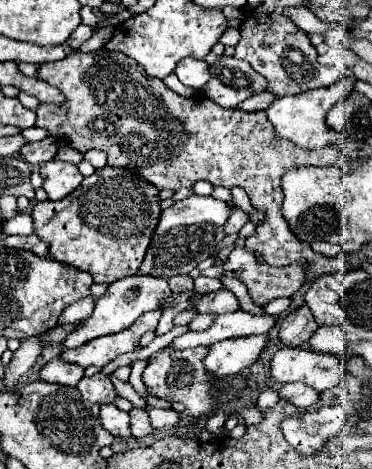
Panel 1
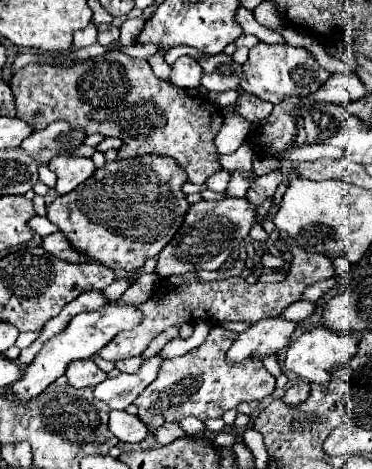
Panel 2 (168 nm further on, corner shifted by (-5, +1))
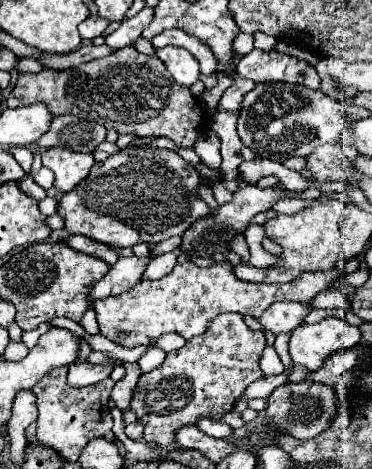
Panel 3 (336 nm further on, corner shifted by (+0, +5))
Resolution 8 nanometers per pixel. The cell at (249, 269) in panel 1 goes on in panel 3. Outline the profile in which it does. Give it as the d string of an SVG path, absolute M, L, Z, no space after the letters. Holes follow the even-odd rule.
M227 260L215 262L207 268L183 262L177 264L169 276L155 282L139 280L125 294L93 302L93 308L97 314L100 334L125 348L133 348L133 346L149 346L153 340L169 332L177 332L185 340L191 340L203 334L207 322L211 322L215 316L223 312L249 314L257 320L273 302L279 300L309 302L319 292L337 288L341 280L343 280L343 294L347 298L353 296L355 288L345 282L345 272L341 268L331 268L323 272L305 272L289 284L249 284L233 276L233 266Z

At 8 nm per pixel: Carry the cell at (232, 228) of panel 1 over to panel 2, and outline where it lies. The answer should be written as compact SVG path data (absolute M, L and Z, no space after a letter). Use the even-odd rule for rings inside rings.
M270 172L266 176L260 176L260 178L256 178L252 182L252 186L250 186L248 194L246 194L246 200L254 202L254 206L260 206L264 200L268 200L276 192L276 188L278 188L278 184L282 180L292 180L292 178L298 178L298 174L292 174L292 172L284 172L284 174L282 172Z

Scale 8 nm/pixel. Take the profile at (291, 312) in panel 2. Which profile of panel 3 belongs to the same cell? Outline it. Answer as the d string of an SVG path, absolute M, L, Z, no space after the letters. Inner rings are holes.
M323 290L317 294L311 302L313 308L329 308L329 310L341 310L341 312L351 312L349 300L339 292L339 290Z

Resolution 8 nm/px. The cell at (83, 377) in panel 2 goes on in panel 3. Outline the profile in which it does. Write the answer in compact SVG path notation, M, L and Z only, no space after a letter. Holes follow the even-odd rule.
M87 362L71 364L69 366L69 386L83 388L83 386L95 384L101 378L107 378L113 368L115 366L111 362L103 362L103 364L87 364Z

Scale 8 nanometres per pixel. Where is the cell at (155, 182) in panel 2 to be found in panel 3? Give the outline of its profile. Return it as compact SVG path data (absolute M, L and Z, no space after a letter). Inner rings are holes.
M127 146L109 156L105 162L95 162L89 176L75 190L67 192L61 198L59 214L65 218L65 228L71 234L83 234L113 248L131 248L143 240L147 244L157 244L171 236L183 234L191 226L191 222L197 222L197 218L209 214L209 204L197 196L197 188L201 186L201 182L203 178L197 174L197 170L173 150Z

